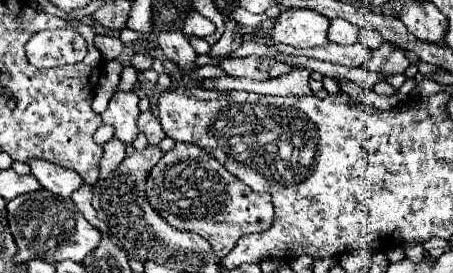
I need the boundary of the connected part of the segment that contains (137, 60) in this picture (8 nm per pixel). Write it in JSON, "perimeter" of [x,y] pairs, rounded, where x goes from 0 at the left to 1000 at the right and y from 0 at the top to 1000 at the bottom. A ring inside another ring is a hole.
{"perimeter":[[[302,183],[302,190],[294,190],[294,205],[289,205],[289,234],[294,234],[302,256],[325,256],[325,249],[333,249],[333,205],[325,198],[325,183]]]}

